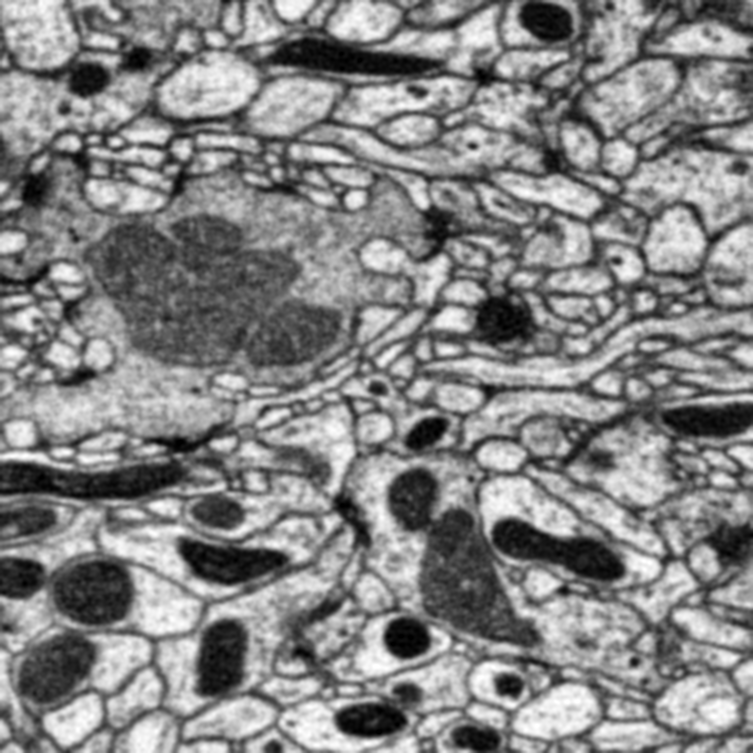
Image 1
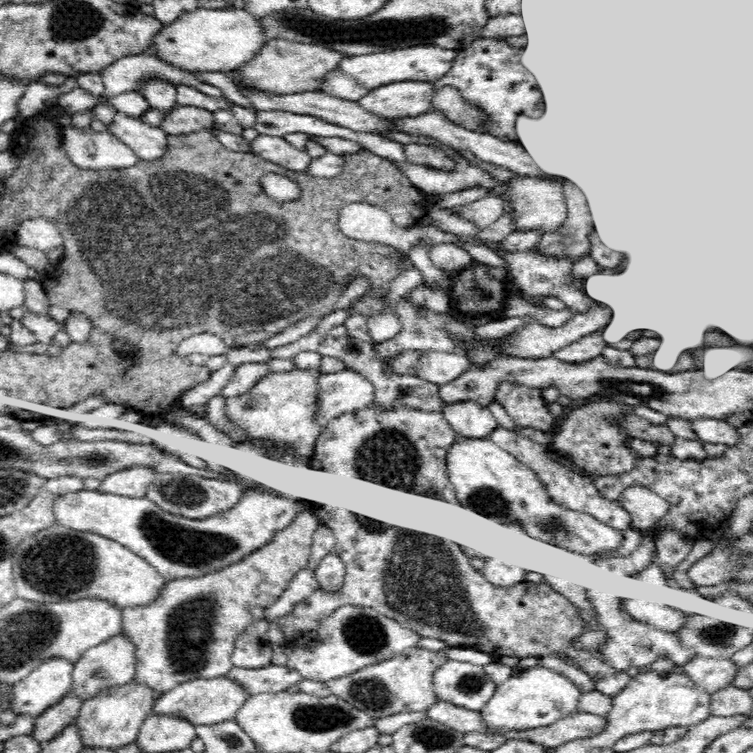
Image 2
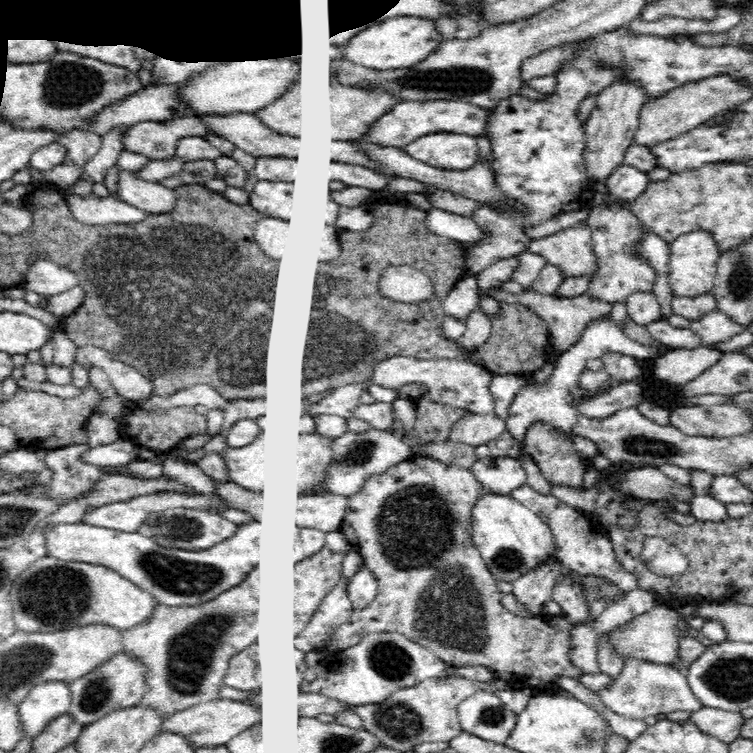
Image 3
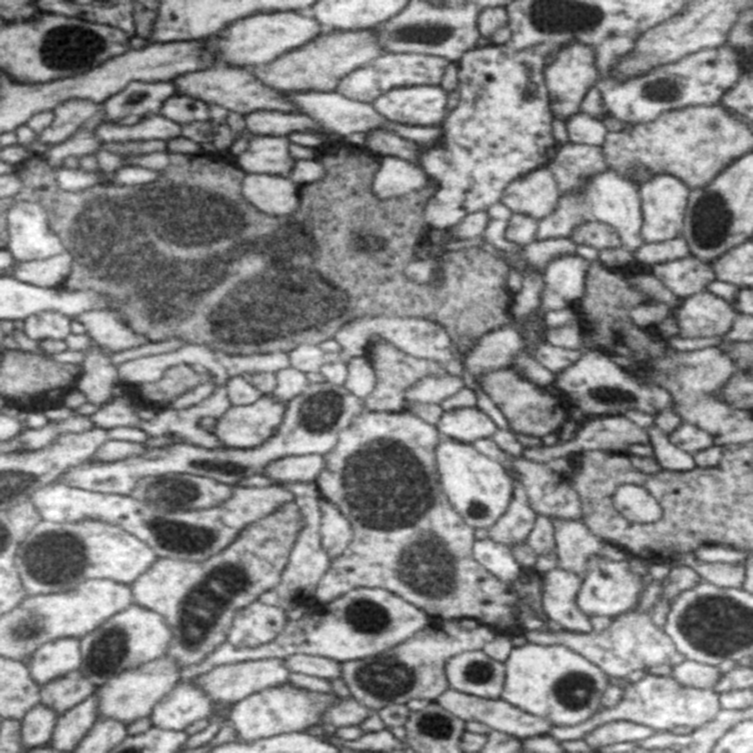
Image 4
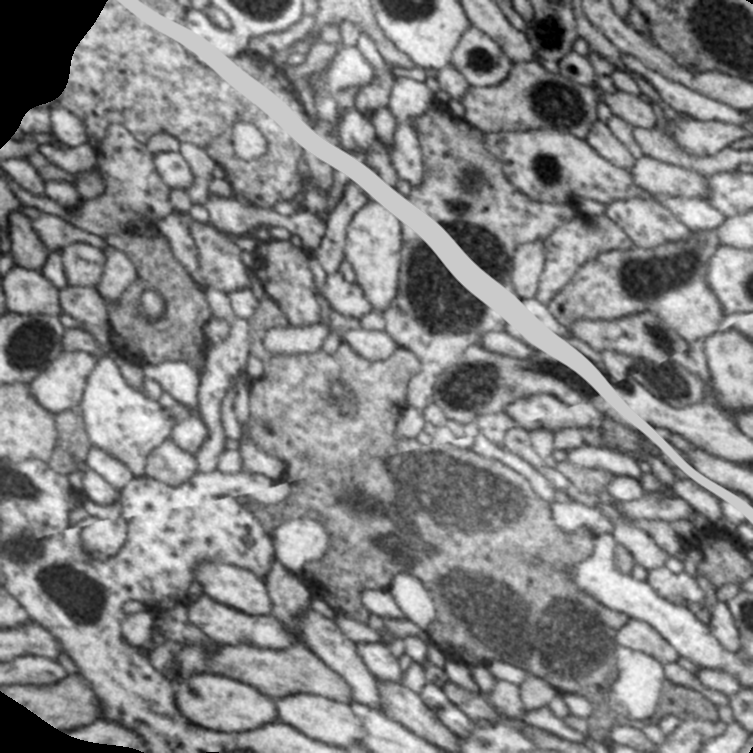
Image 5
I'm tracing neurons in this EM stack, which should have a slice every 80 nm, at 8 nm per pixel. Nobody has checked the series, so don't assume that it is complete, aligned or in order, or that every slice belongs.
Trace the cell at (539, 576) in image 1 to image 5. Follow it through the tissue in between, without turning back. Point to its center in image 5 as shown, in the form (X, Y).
(330, 253)

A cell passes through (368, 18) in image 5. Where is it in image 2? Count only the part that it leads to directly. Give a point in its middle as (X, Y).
(630, 644)

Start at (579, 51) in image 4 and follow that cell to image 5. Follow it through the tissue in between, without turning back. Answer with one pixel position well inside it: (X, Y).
(105, 533)

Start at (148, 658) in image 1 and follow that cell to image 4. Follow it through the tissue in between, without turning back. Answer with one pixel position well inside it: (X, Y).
(40, 619)

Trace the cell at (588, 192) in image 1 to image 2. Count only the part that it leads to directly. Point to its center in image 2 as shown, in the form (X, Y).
(526, 163)

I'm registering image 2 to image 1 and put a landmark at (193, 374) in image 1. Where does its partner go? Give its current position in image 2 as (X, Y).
(168, 339)

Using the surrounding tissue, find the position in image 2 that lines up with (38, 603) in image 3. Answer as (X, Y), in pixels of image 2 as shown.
(40, 571)

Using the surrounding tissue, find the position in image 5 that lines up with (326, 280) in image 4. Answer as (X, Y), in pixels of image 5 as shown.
(406, 492)

